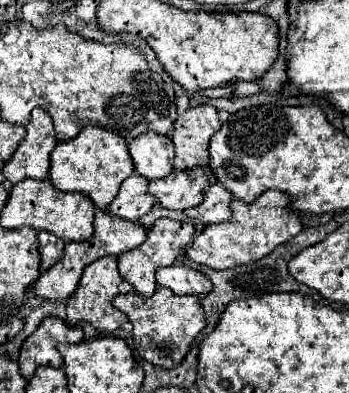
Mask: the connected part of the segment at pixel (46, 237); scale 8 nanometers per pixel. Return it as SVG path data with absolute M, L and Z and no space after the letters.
M39 231L39 253L41 253L41 273L55 265L63 253L65 241L49 231Z

